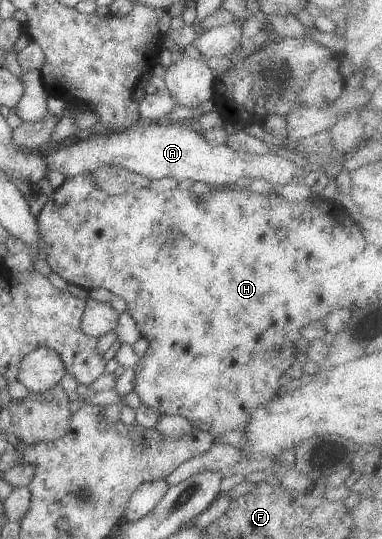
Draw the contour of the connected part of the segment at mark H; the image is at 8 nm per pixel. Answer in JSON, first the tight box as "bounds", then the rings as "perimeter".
{"bounds":[37,173,366,437],"perimeter":[[[81,173],[80,175],[74,177],[67,177],[62,185],[57,187],[53,194],[50,195],[50,199],[46,202],[46,205],[42,208],[42,211],[37,215],[37,220],[39,223],[39,230],[41,231],[41,236],[43,237],[43,255],[46,257],[46,261],[50,264],[51,271],[54,271],[66,279],[69,284],[74,284],[80,286],[81,288],[92,290],[98,289],[99,287],[104,287],[108,291],[112,291],[113,295],[120,295],[122,299],[125,299],[127,303],[128,313],[134,318],[138,329],[142,336],[144,336],[149,343],[148,349],[142,358],[138,360],[138,363],[133,367],[135,370],[137,384],[134,391],[140,396],[141,403],[148,406],[152,410],[155,410],[158,414],[172,414],[175,416],[182,416],[183,418],[188,418],[191,421],[194,429],[204,430],[205,432],[211,432],[211,434],[216,437],[228,433],[228,431],[241,431],[244,433],[244,429],[249,422],[250,416],[254,409],[259,408],[261,405],[267,404],[270,400],[273,400],[280,391],[280,383],[278,379],[282,377],[282,373],[290,367],[295,362],[295,354],[300,352],[300,350],[295,349],[298,340],[304,338],[300,334],[303,327],[306,327],[309,323],[315,321],[322,321],[324,317],[330,315],[333,311],[338,310],[338,301],[340,301],[340,285],[342,285],[342,273],[346,269],[352,267],[352,261],[356,261],[354,257],[360,255],[366,247],[366,241],[364,241],[364,235],[362,235],[362,230],[358,227],[358,223],[344,211],[344,209],[336,209],[340,207],[336,201],[326,201],[326,199],[320,199],[320,195],[311,196],[308,199],[302,200],[301,202],[291,202],[286,198],[283,198],[279,193],[257,193],[250,190],[250,188],[244,189],[231,189],[229,187],[211,188],[207,194],[196,194],[192,190],[183,190],[181,188],[170,188],[169,190],[153,190],[148,186],[141,188],[134,188],[128,190],[126,193],[120,195],[114,195],[106,193],[104,190],[100,189],[94,183],[94,176],[91,173]]]}

